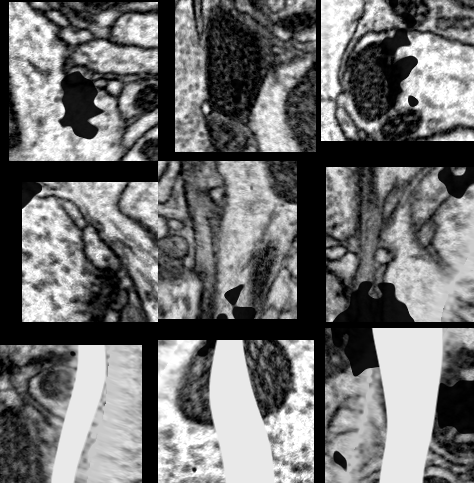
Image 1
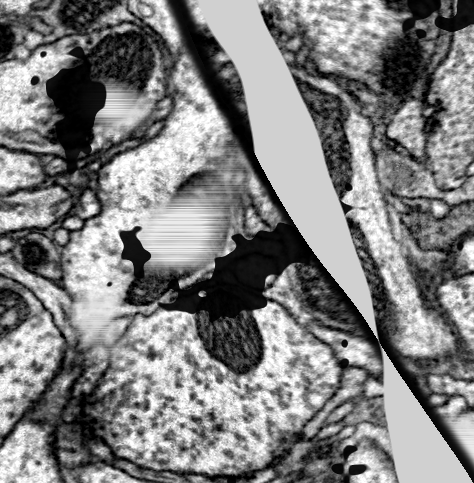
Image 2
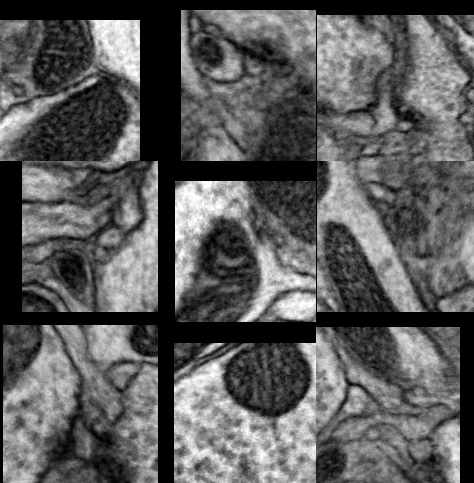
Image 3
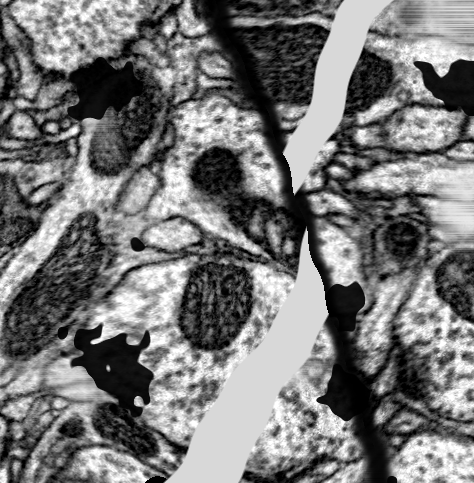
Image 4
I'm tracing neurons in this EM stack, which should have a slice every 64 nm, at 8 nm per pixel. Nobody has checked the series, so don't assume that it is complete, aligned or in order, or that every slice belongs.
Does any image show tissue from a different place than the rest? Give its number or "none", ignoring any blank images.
none

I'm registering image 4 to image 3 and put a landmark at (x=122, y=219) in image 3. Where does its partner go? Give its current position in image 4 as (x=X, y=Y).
(x=311, y=186)

